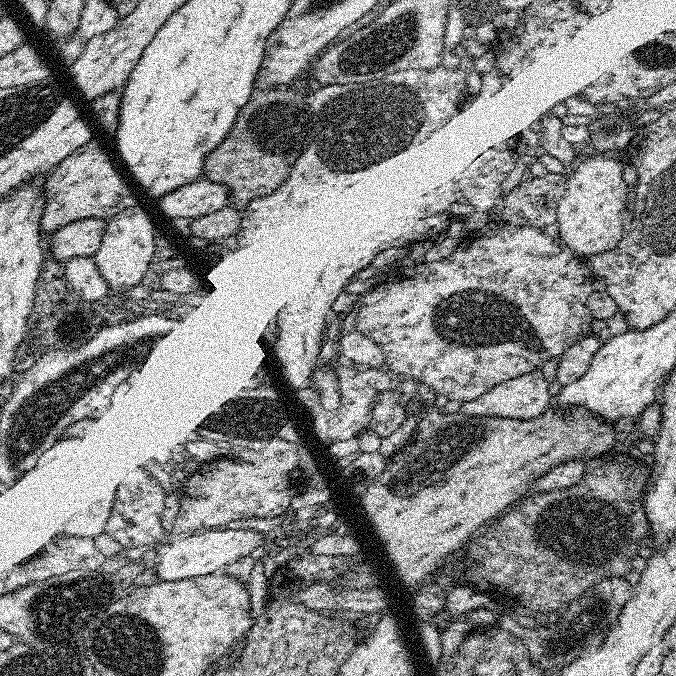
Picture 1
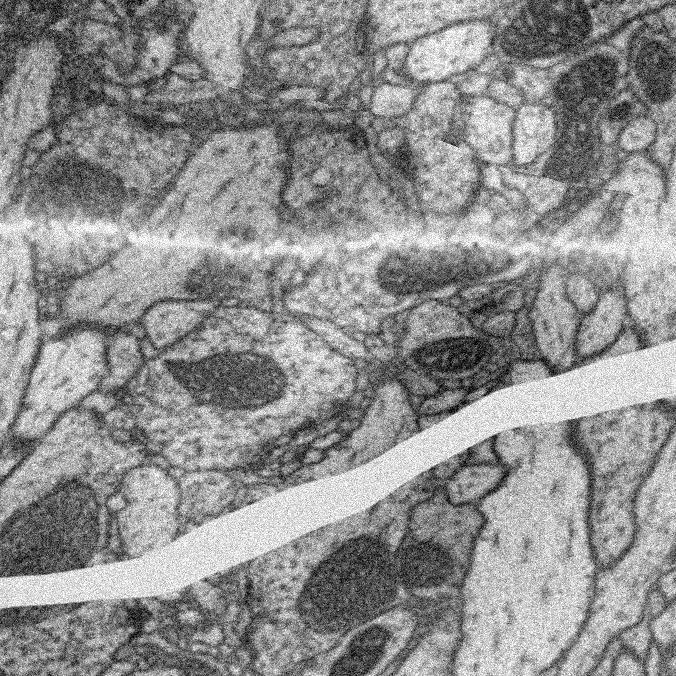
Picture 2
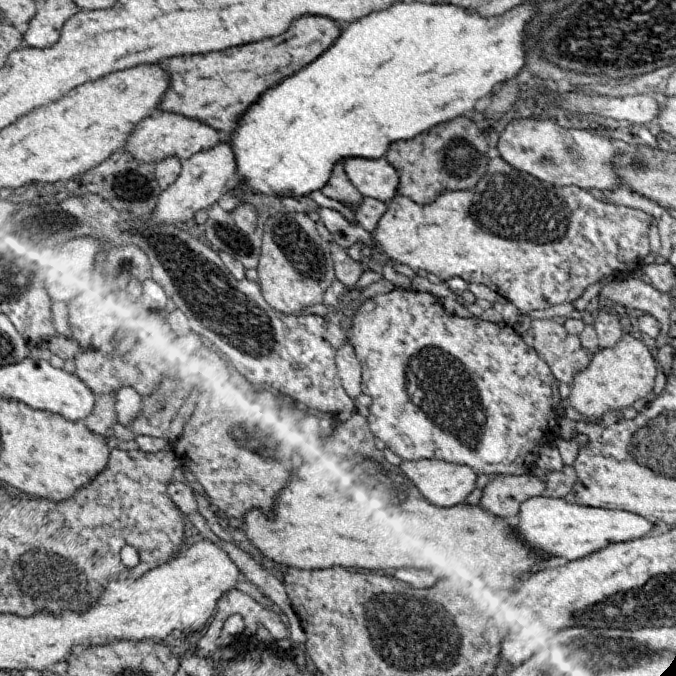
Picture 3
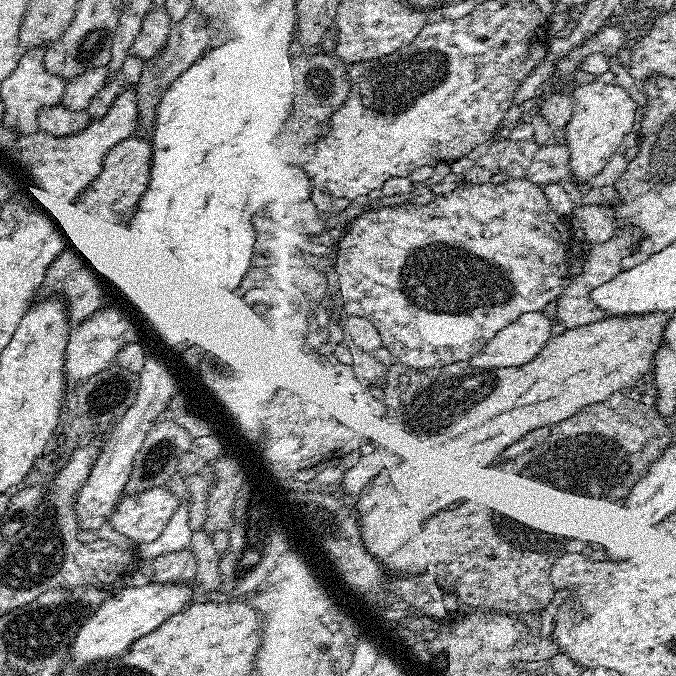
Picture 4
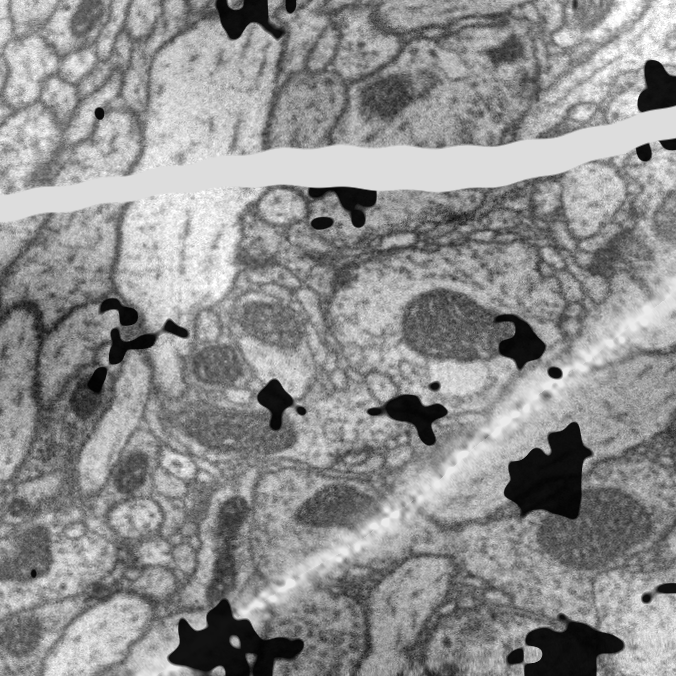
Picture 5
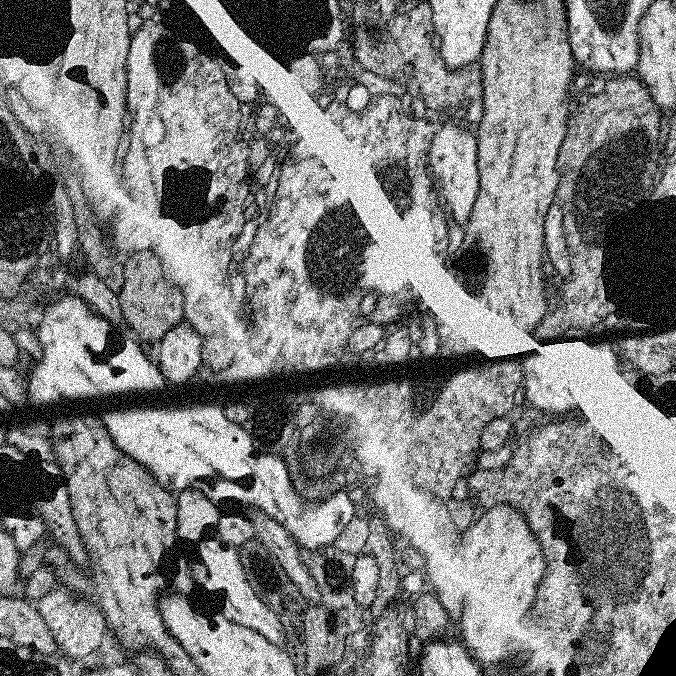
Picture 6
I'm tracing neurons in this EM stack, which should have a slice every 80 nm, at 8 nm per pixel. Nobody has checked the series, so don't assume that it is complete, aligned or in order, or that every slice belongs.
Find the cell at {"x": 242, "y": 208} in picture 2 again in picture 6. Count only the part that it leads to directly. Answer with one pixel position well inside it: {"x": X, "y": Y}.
{"x": 498, "y": 280}

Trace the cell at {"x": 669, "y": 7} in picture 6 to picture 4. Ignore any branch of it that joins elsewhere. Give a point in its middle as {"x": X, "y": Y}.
{"x": 666, "y": 487}

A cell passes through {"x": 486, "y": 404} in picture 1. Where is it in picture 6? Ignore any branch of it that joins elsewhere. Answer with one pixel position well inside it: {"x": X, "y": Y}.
{"x": 453, "y": 156}

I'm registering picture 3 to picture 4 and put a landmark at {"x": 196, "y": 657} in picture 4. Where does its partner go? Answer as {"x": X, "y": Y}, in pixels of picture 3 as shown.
{"x": 49, "y": 461}

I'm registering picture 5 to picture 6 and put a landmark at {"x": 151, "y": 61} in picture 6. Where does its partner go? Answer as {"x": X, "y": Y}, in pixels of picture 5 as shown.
{"x": 506, "y": 35}

